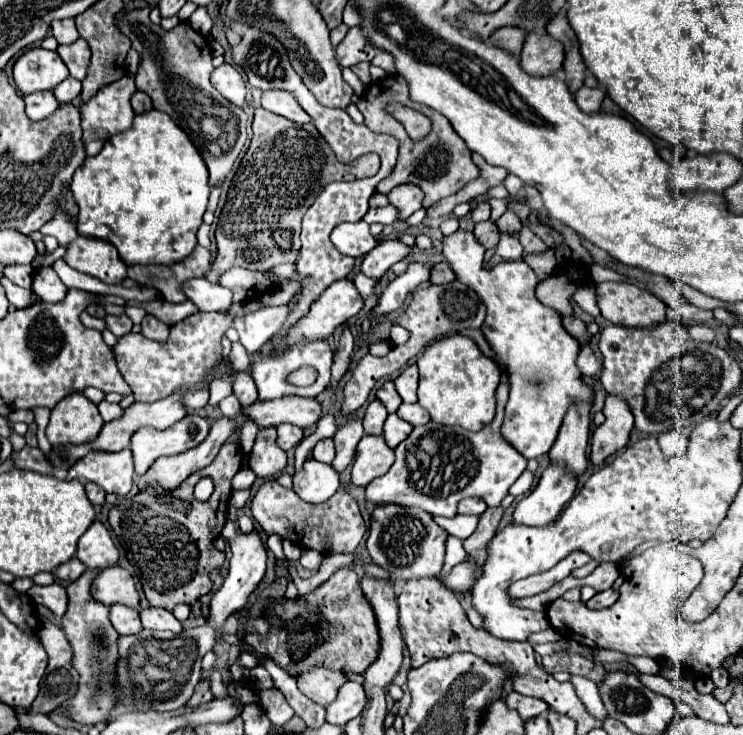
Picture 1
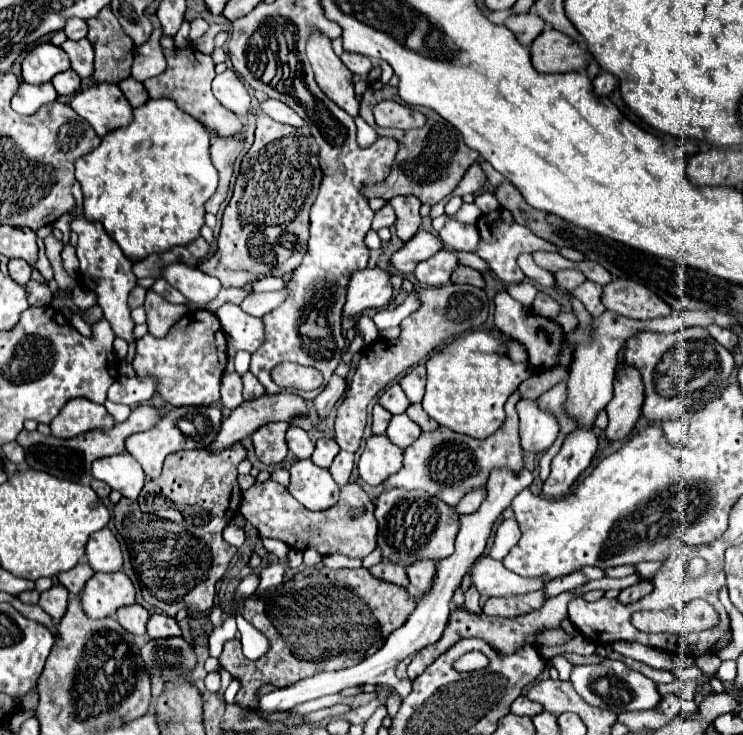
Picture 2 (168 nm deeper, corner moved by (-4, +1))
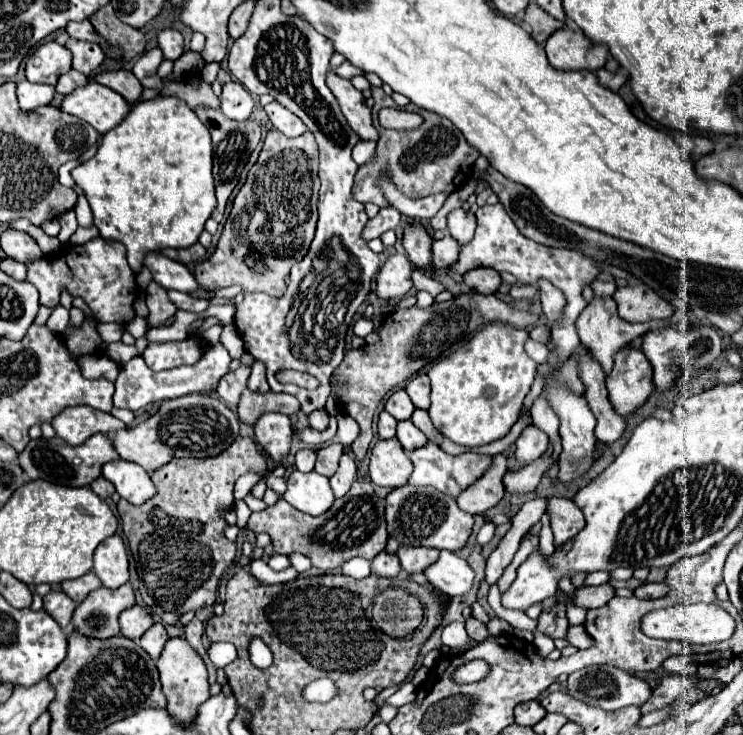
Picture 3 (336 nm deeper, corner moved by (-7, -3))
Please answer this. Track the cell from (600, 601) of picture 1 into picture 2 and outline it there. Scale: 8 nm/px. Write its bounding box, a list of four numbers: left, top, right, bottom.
[618,581,654,603]

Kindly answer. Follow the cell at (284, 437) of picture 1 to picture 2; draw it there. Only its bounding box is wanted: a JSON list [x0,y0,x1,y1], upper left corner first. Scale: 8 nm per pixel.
[286,427,314,459]

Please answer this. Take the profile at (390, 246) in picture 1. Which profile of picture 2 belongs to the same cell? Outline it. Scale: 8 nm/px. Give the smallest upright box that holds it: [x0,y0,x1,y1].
[392,229,444,275]

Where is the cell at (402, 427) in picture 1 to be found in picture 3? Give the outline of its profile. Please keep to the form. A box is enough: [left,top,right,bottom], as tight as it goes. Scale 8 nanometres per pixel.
[397,421,427,451]

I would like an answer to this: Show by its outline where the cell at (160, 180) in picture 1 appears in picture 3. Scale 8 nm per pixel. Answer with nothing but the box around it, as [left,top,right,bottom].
[71,97,217,273]

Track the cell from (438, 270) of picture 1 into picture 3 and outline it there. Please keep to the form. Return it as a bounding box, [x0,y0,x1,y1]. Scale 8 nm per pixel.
[463,267,501,295]

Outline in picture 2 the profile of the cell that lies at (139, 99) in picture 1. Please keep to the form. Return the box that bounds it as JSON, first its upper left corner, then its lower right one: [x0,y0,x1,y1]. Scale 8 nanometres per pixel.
[118,77,148,107]

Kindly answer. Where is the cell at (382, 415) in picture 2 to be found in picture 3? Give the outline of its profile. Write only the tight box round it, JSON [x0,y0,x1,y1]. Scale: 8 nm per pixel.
[377,411,397,439]

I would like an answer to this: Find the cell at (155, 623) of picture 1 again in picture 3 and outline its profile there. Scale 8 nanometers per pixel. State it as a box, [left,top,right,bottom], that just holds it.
[141,623,169,659]

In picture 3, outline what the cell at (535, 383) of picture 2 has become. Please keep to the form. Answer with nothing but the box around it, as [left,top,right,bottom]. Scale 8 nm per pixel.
[457,453,507,515]

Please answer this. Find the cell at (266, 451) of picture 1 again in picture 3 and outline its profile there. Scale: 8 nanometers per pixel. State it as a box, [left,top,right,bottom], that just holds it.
[255,413,293,463]

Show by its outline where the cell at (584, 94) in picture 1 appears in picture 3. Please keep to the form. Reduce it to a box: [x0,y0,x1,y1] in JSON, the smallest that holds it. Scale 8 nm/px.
[595,69,627,91]

